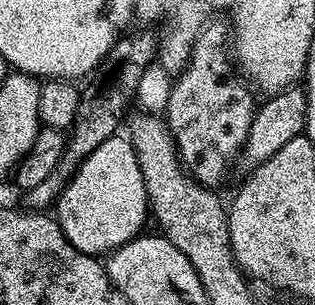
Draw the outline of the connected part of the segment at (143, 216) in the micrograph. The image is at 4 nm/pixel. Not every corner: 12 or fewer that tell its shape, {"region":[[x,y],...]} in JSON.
{"region":[[126,135],[88,154],[55,201],[96,258],[144,231],[145,178]]}

